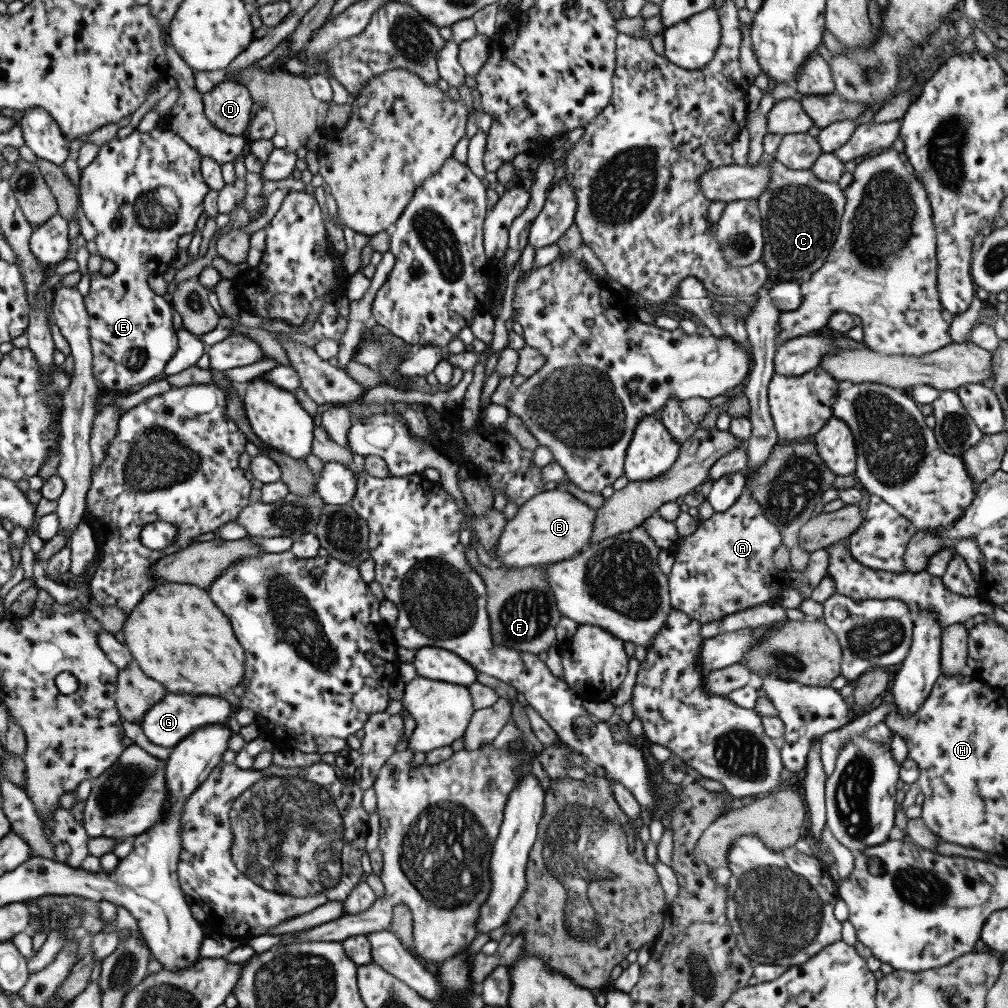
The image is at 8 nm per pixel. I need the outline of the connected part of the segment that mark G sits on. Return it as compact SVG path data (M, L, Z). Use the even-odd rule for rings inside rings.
M188 693L165 695L160 702L157 702L142 718L138 724L144 730L144 735L148 737L154 745L164 746L171 749L178 745L184 738L194 734L196 730L204 728L210 724L220 724L228 722L232 708L230 707L231 696L209 697L208 695L191 695Z

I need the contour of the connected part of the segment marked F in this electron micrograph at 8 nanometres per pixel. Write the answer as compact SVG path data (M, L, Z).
M466 546L466 558L470 566L483 578L487 591L487 610L492 630L492 642L496 646L505 646L538 655L547 652L556 643L556 625L562 616L557 609L556 598L551 593L546 573L542 566L508 568L500 566L490 569L480 563L476 549Z

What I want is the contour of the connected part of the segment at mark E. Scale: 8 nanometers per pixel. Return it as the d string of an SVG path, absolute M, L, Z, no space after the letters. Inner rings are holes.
M162 127L150 132L135 130L125 138L105 142L95 159L82 170L79 182L82 210L96 229L94 240L98 253L102 259L109 258L116 263L116 270L110 276L92 273L89 292L83 296L89 316L93 375L101 388L124 392L138 384L152 383L178 348L169 298L154 293L147 280L148 276L162 273L171 265L178 250L178 239L196 228L204 211L204 196L211 188L201 173L201 153L174 131Z

